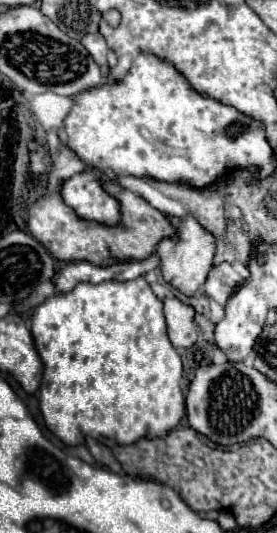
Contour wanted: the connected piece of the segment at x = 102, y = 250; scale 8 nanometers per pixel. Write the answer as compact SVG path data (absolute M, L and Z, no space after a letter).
M118 184L104 186L112 196L120 200L122 210L122 224L116 228L102 226L98 222L80 220L70 206L64 204L60 198L60 190L56 188L52 194L42 196L30 210L28 210L28 228L36 240L40 240L46 250L60 262L80 262L86 260L98 266L110 266L118 260L146 260L154 254L154 248L160 240L176 236L176 228L170 220L156 208L152 208L144 198L132 194Z

